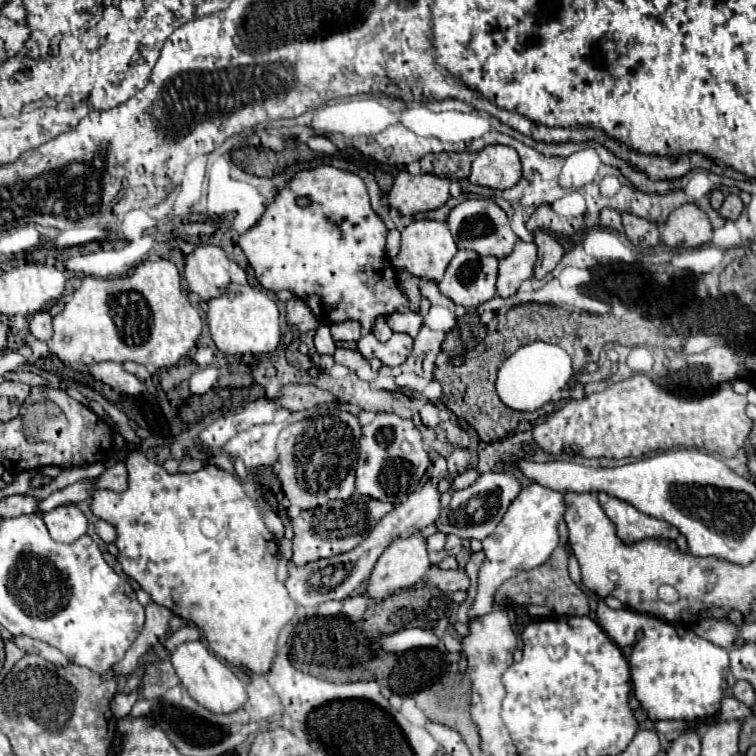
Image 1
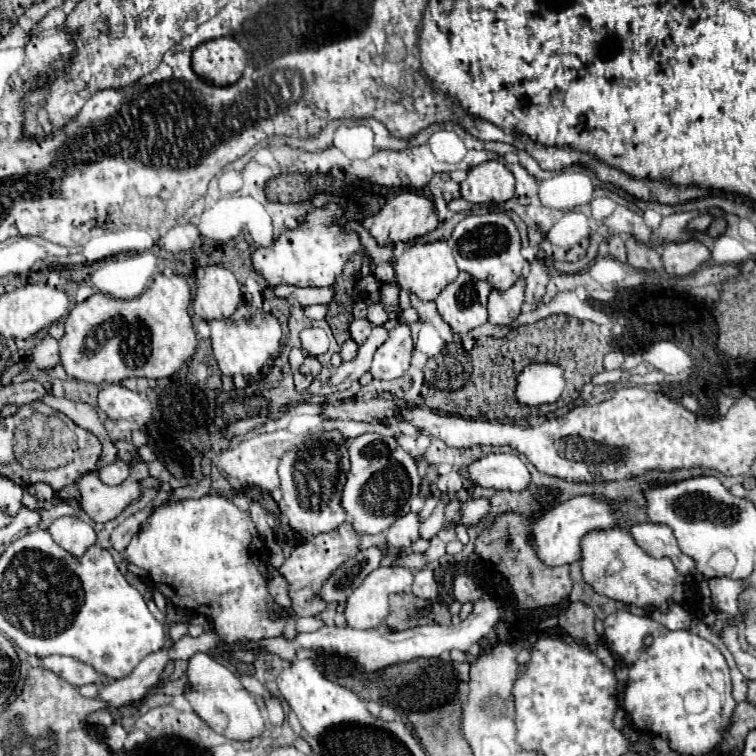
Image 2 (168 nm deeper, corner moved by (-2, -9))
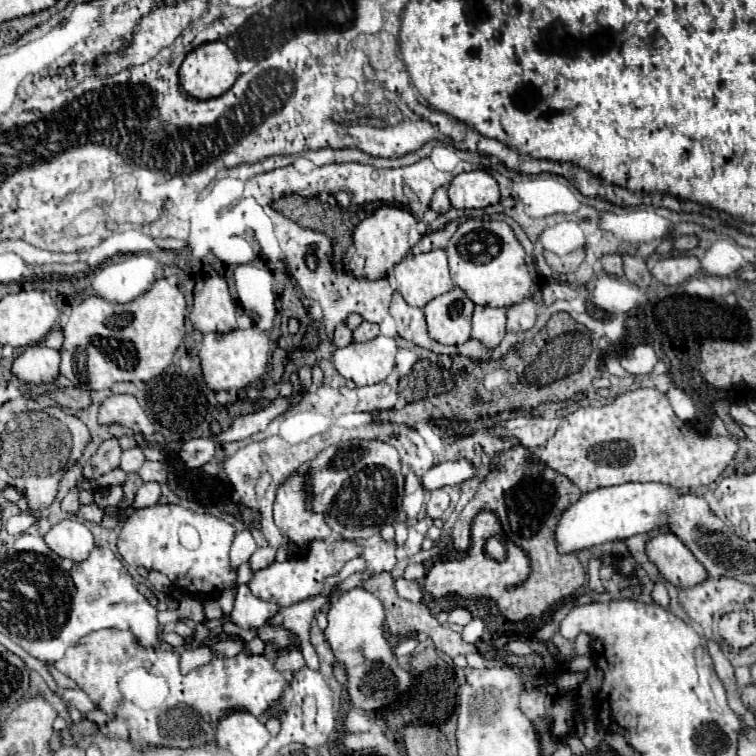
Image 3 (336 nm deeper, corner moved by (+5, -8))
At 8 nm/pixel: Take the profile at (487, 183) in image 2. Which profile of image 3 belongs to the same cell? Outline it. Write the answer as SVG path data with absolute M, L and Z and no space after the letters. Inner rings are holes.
M482 169L460 173L448 187L450 203L458 209L482 209L500 201L500 189L496 179Z

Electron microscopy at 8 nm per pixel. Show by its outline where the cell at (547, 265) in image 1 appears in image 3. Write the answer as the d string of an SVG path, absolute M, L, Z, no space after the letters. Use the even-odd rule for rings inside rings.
M526 297L520 305L512 305L506 313L508 331L526 331L532 329L536 321L536 301L534 297Z

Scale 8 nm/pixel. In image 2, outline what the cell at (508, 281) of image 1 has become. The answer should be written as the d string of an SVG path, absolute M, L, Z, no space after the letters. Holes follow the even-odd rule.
M519 278L519 282L515 282L515 286L507 290L507 294L499 294L497 290L493 290L487 302L489 322L495 326L511 326L513 320L521 314L523 292L525 292L525 278Z

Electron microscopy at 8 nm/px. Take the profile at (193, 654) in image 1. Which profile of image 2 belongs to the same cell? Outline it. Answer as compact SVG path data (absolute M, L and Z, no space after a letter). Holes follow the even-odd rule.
M199 652L189 660L187 680L189 680L189 688L185 692L185 698L199 714L199 718L205 720L217 734L223 734L225 738L237 742L249 742L263 734L265 720L253 696L241 686L239 678L229 668L215 662L209 654Z

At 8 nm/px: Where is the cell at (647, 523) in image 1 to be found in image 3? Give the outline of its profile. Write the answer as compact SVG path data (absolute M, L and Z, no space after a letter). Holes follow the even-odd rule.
M672 531L648 539L646 555L658 571L680 589L694 587L708 577L704 565Z

